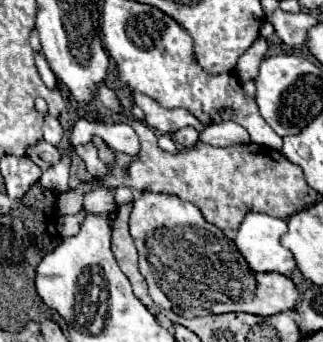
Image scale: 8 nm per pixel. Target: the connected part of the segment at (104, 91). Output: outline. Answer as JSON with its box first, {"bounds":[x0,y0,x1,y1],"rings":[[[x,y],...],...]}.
{"bounds":[98,86,124,114],"rings":[[[100,86],[100,88],[98,88],[98,100],[100,100],[108,110],[116,110],[116,114],[122,114],[122,112],[124,112],[124,108],[122,108],[118,96],[114,94],[114,90],[108,90],[106,86]]]}

